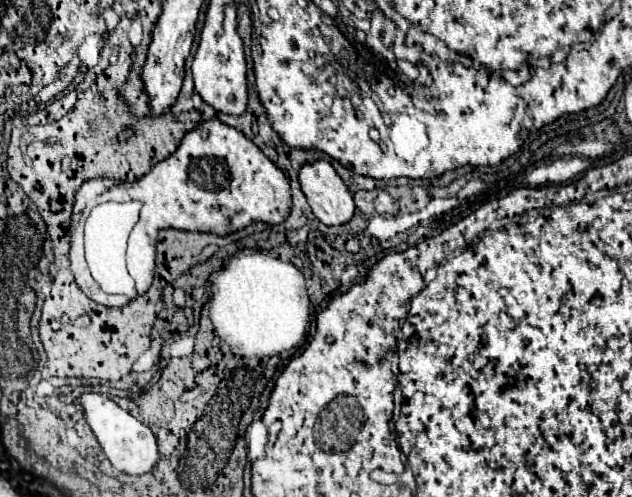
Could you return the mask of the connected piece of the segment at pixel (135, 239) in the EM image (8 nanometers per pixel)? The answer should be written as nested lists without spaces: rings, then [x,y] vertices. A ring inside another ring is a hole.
[[[218,118],[200,122],[194,130],[186,132],[180,142],[180,150],[168,156],[164,162],[158,162],[152,172],[142,176],[136,182],[116,182],[108,178],[88,180],[76,192],[76,202],[72,210],[72,242],[70,242],[70,262],[76,284],[80,290],[94,302],[104,306],[124,306],[130,302],[128,296],[112,296],[100,290],[100,286],[90,276],[88,264],[84,260],[84,222],[90,210],[102,202],[128,202],[140,200],[144,206],[140,210],[140,220],[134,226],[128,240],[128,272],[134,278],[136,292],[146,292],[154,276],[154,258],[156,258],[156,236],[162,228],[178,230],[198,230],[214,232],[224,236],[228,232],[240,230],[250,222],[268,222],[280,224],[290,210],[290,188],[284,172],[276,168],[264,152],[246,138],[234,126],[220,122]]]

